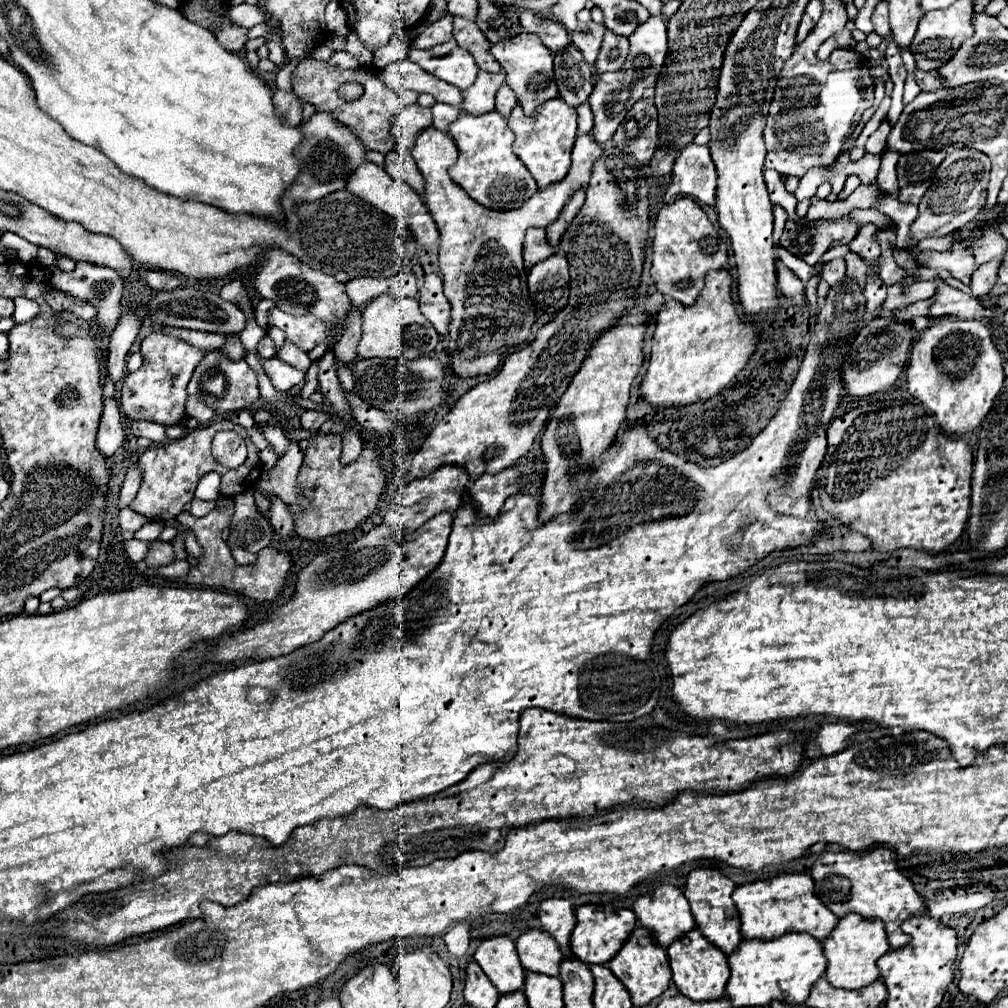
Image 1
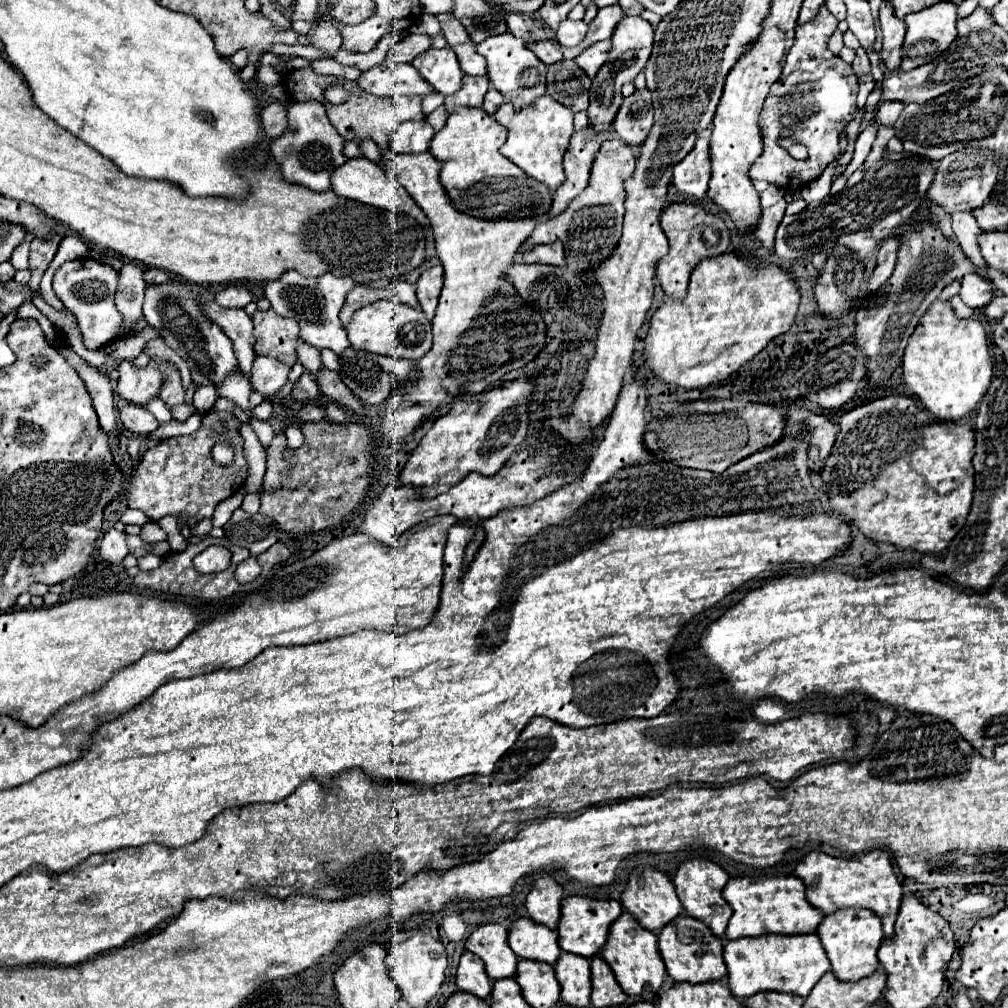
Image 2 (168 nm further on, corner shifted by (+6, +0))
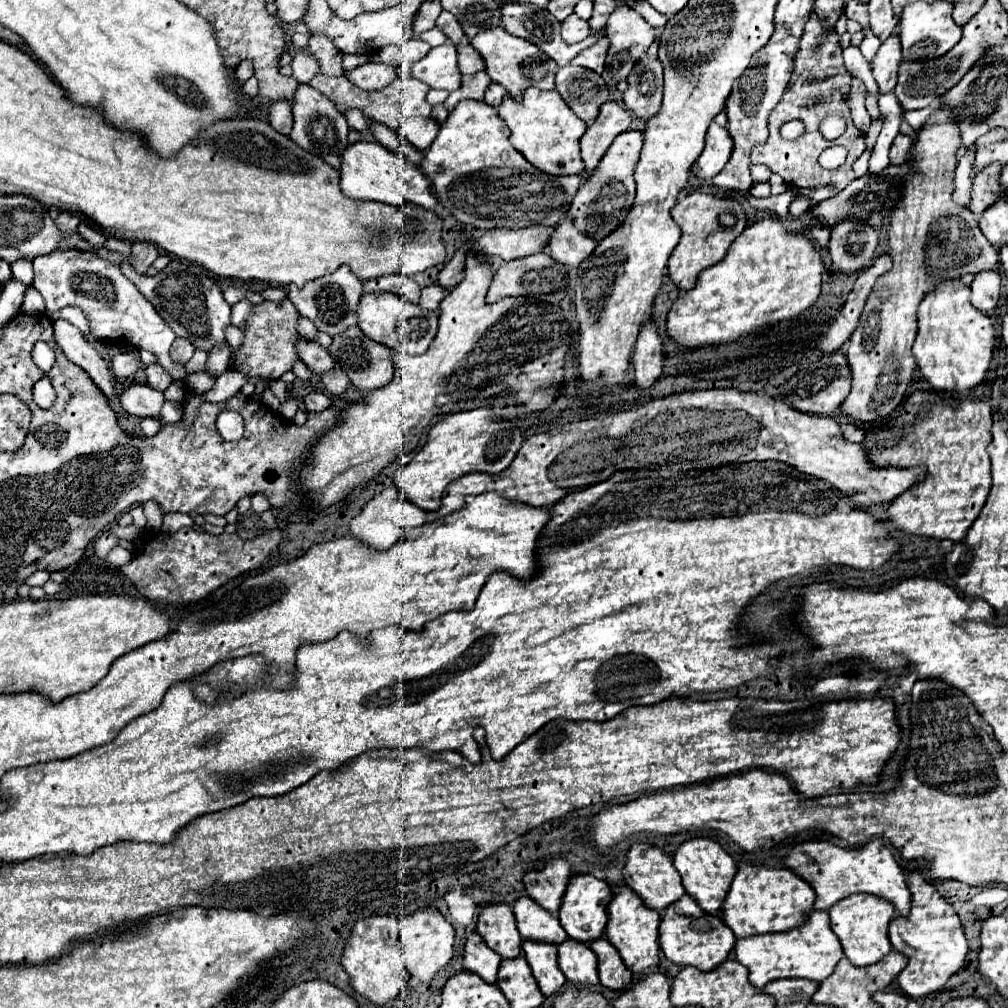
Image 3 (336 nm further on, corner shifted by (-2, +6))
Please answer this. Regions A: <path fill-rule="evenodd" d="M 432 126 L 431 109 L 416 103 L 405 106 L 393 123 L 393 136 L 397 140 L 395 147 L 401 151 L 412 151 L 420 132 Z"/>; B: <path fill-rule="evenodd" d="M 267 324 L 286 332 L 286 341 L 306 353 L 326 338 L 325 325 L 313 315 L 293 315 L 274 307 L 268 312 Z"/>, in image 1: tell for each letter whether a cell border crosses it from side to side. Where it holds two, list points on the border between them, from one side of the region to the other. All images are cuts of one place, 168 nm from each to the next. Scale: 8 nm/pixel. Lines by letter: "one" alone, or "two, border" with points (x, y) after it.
A: one
B: one

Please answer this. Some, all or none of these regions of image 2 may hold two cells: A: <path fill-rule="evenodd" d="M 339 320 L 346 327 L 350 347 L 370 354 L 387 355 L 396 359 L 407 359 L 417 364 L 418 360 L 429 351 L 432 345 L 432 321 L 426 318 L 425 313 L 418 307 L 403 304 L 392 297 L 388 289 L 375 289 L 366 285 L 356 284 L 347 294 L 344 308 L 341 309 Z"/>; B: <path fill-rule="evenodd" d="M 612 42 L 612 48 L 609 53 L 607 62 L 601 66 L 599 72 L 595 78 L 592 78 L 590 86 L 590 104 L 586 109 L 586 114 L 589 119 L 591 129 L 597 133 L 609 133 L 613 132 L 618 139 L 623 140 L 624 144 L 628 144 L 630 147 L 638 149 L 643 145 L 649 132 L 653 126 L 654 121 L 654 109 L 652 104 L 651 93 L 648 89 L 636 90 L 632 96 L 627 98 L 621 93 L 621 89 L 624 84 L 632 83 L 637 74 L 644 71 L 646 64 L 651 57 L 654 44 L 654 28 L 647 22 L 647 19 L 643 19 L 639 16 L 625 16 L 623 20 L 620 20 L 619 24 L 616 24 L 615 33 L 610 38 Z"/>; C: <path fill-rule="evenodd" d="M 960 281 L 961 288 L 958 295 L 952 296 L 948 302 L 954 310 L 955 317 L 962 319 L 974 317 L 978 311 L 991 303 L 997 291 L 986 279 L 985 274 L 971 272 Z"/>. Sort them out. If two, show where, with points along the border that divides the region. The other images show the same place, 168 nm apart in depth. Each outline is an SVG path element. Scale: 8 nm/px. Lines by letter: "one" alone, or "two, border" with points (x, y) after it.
A: two, border (390, 296), (372, 301), (358, 309), (351, 316), (346, 327)
B: two, border (624, 98), (611, 121), (611, 131)
C: two, border (958, 295), (966, 305), (977, 311)

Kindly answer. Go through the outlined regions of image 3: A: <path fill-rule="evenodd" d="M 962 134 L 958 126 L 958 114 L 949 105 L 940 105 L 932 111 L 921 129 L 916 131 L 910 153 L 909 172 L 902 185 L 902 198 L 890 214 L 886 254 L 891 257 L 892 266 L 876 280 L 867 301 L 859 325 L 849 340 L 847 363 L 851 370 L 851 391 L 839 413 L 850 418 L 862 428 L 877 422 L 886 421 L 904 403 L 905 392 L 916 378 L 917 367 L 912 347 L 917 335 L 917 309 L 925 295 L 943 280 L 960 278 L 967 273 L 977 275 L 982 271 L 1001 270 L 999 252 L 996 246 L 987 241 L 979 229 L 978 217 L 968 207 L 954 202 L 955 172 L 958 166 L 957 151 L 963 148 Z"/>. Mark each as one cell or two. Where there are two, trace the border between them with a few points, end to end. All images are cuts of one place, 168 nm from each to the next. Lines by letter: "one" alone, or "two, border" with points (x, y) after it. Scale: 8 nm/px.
A: one

